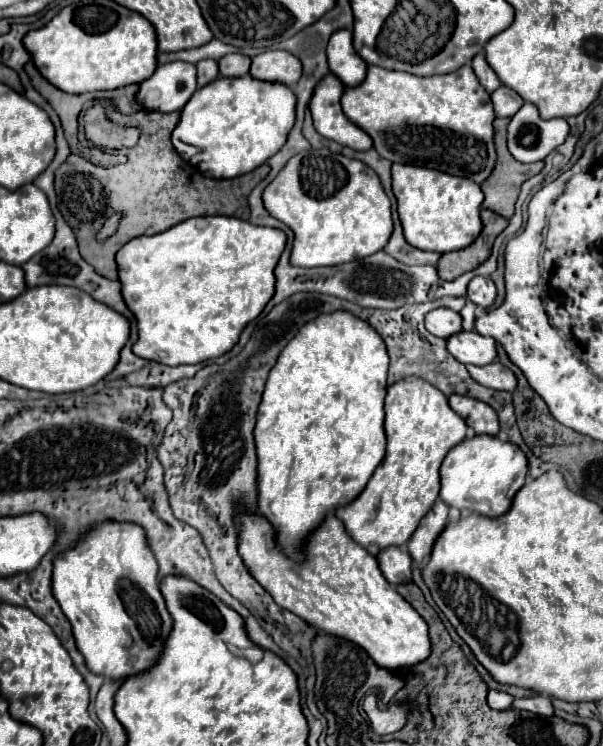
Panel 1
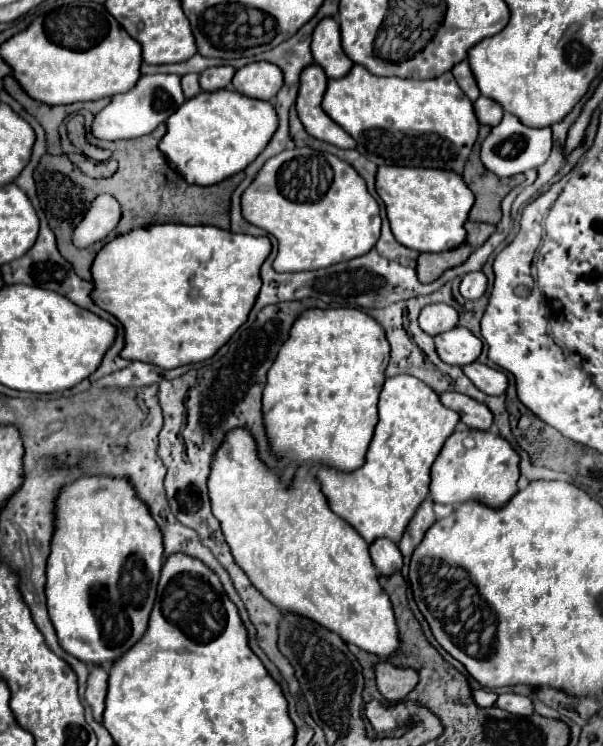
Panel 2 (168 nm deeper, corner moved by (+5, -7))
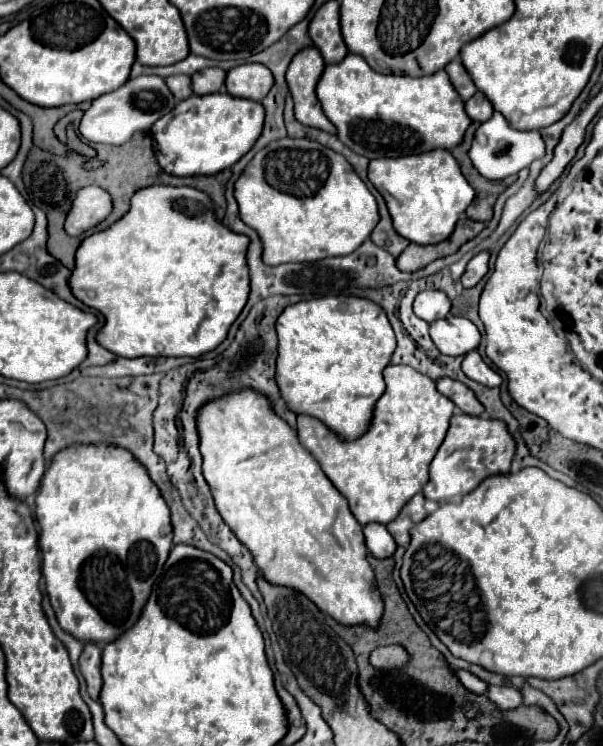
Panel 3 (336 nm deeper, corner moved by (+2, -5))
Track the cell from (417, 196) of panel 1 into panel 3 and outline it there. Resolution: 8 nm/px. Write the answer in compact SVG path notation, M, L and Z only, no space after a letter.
M434 149L408 157L372 159L368 179L384 197L394 229L412 243L440 243L452 235L458 215L474 199L474 191L464 179L458 161L446 149Z

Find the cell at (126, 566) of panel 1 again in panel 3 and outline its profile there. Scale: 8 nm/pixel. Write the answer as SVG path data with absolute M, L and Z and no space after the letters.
M72 443L50 461L34 503L36 521L40 523L42 577L60 627L84 643L108 643L116 639L136 623L152 591L152 583L160 577L172 549L170 509L160 489L124 447L114 447L112 443Z

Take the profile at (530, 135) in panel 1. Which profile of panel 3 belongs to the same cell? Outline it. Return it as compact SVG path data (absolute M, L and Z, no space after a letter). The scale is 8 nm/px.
M496 111L486 123L482 123L476 129L468 155L472 159L472 165L478 169L478 173L484 175L486 179L504 179L528 167L534 159L540 159L544 155L544 141L538 131L518 131L508 127L506 119Z

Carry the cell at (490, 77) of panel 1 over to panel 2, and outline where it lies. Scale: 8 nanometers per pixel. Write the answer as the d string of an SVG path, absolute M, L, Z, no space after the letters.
M461 61L461 65L455 65L453 69L453 75L457 77L457 83L461 85L463 93L471 99L471 101L477 101L477 97L481 95L479 93L479 87L477 87L477 81L475 81L475 75L469 67L469 61Z

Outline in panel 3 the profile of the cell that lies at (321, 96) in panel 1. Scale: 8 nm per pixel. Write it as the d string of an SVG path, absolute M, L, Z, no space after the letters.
M312 45L302 47L294 55L294 59L286 71L286 83L288 83L292 99L294 99L296 119L302 125L316 127L316 129L322 129L328 133L336 133L336 127L332 127L332 123L324 115L320 101L316 99L316 93L314 93L318 77L324 71L324 65L326 65L324 57L320 55L320 51L316 47L312 47Z

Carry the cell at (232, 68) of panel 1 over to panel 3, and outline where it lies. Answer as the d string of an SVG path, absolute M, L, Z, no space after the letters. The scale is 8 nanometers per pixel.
M214 67L214 69L202 69L192 75L192 91L196 95L208 95L208 93L218 93L224 87L226 71Z

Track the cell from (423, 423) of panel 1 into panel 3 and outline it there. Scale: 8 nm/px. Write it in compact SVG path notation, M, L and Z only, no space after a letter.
M388 365L384 369L384 381L386 381L386 391L376 401L370 427L364 435L360 435L354 441L340 439L320 419L314 419L310 415L298 415L298 423L296 423L302 445L314 455L314 459L320 463L324 475L332 481L332 485L348 499L350 511L354 513L360 525L368 525L370 521L382 525L390 523L398 515L400 507L404 507L404 503L412 499L412 495L422 491L422 487L428 481L428 465L434 459L440 443L444 441L444 435L448 431L448 421L454 415L454 403L448 401L446 395L438 393L436 383L408 365Z

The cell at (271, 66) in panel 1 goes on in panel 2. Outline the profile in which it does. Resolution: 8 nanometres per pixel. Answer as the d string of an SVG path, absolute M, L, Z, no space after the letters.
M269 61L249 63L237 69L233 77L235 91L253 99L271 101L281 89L281 85L283 85L283 71L275 63L269 63Z

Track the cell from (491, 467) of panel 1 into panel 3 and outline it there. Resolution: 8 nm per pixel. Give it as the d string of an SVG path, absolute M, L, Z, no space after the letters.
M466 413L452 415L446 439L430 463L430 479L424 485L422 493L426 499L438 503L458 495L466 495L474 491L488 475L508 473L514 451L516 451L516 443L508 433L504 421L472 417Z

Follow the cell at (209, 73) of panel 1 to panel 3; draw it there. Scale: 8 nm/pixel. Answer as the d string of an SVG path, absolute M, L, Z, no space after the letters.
M170 75L164 79L168 89L172 91L172 95L182 101L182 99L188 99L192 95L192 87L190 87L190 77L188 75Z

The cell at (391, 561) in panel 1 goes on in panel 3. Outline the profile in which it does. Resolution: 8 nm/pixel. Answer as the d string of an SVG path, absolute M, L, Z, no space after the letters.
M380 523L364 525L364 539L366 539L366 549L376 559L392 557L392 553L396 551L396 543L394 543L392 535L388 535L386 525L380 525Z

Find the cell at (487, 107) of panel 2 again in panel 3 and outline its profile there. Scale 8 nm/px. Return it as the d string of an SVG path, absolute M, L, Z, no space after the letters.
M480 91L474 93L474 95L464 103L464 109L466 109L468 117L470 117L472 121L478 121L478 123L488 121L488 119L492 117L492 113L494 113L492 103L490 103Z

